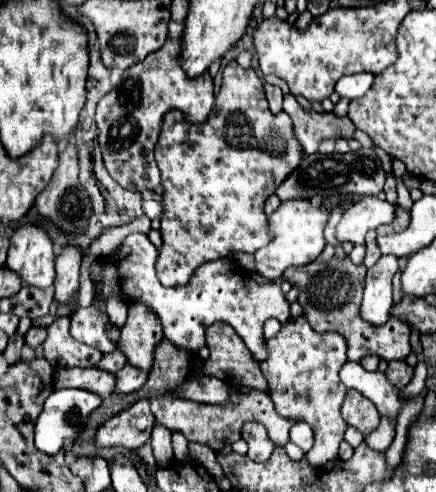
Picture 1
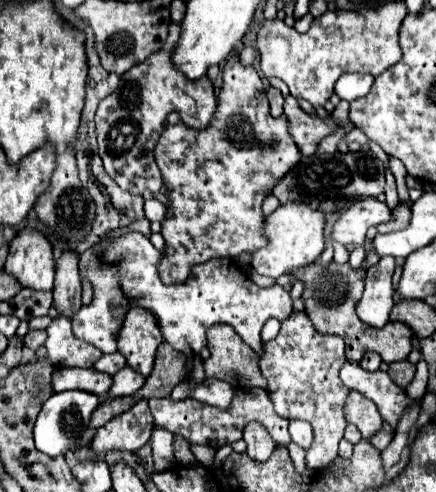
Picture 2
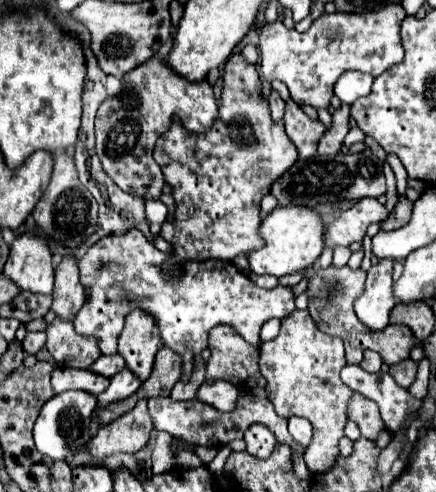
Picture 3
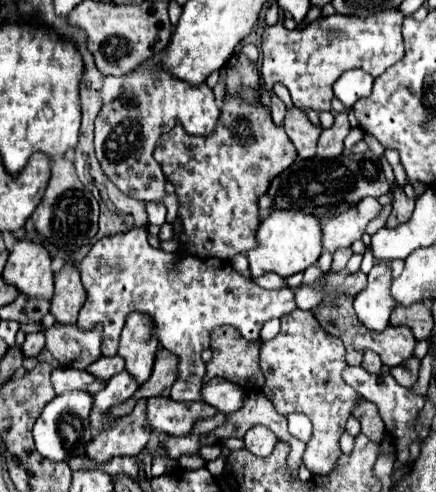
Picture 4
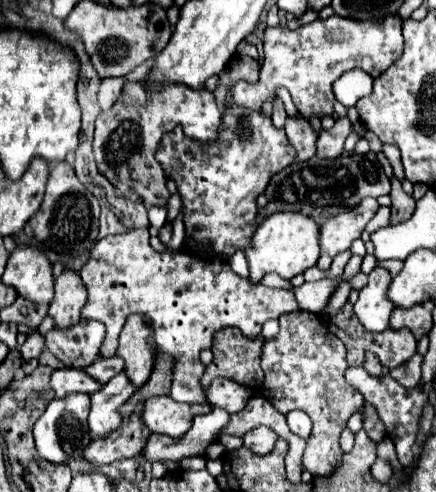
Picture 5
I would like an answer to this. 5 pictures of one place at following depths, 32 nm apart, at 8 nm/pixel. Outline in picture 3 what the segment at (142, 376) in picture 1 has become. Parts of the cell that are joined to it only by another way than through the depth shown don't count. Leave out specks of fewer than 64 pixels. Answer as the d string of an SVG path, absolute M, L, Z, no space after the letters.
M128 368L120 370L116 376L110 378L110 386L98 396L98 406L102 408L114 400L124 400L124 398L132 396L140 388L140 384L142 384L142 380L132 370L128 370Z

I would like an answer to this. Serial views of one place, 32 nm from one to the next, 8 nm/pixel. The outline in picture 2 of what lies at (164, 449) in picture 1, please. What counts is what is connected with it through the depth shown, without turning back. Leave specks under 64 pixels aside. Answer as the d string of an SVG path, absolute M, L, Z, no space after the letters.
M154 428L150 439L154 460L154 472L162 472L174 466L173 434L165 429Z

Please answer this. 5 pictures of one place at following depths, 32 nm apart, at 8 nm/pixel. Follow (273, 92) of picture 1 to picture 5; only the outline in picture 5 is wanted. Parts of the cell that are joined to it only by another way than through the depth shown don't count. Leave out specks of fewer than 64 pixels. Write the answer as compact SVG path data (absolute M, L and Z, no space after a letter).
M280 98L274 102L274 108L272 108L272 122L274 122L276 128L284 128L284 122L286 122L286 110L284 110L284 104L282 104Z

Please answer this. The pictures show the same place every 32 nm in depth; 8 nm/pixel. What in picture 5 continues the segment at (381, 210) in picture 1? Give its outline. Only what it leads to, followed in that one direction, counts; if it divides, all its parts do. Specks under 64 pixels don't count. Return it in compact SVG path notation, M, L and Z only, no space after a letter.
M364 198L356 208L328 218L320 228L322 252L336 256L338 252L348 250L350 244L360 238L378 208L380 204L374 198Z

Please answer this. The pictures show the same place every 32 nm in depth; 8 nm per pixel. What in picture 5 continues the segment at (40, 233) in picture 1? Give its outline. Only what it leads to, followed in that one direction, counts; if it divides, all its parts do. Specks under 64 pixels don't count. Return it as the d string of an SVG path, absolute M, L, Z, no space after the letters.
M18 244L6 264L2 282L36 304L50 304L54 296L52 264L38 246Z

